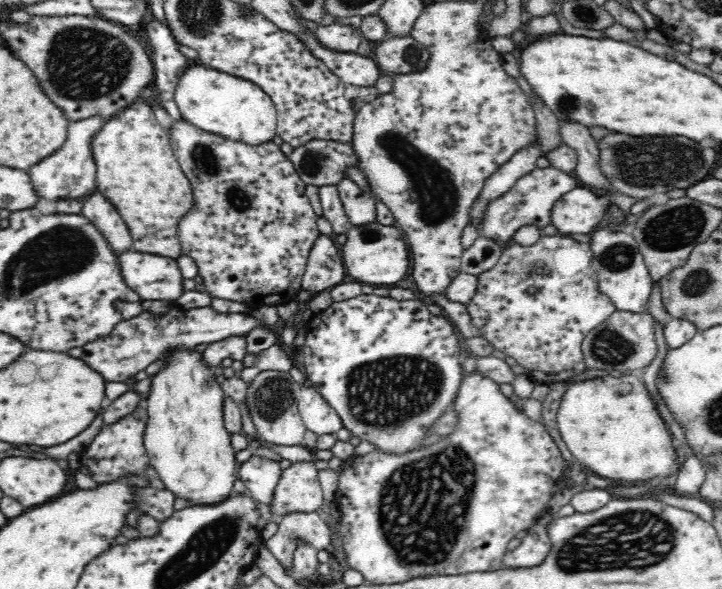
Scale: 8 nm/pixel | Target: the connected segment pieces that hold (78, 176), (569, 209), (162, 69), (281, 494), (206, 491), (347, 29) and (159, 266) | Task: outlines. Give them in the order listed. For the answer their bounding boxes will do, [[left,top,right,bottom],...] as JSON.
[[27,116,105,201],[552,186,612,234],[141,13,187,119],[270,463,326,519],[144,347,238,506],[315,23,364,52],[118,251,186,305]]

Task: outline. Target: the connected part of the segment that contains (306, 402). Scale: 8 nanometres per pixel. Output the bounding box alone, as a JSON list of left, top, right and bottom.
[299,386,343,436]

